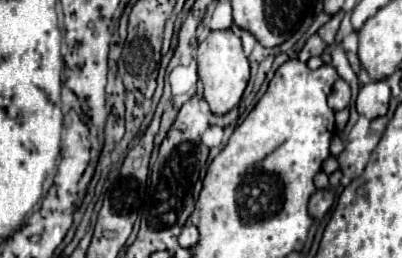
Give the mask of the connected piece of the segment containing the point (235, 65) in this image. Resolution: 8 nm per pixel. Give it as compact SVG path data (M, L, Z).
M230 29L210 31L210 35L198 45L198 77L204 87L204 99L208 101L212 113L224 115L240 103L240 97L250 79L250 63L244 55L242 41Z

